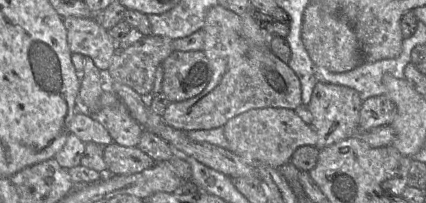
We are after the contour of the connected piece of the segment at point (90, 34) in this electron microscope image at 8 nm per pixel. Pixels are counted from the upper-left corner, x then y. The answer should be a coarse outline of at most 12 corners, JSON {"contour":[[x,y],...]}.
{"contour":[[66,17],[71,52],[89,56],[106,72],[116,51],[92,17]]}

